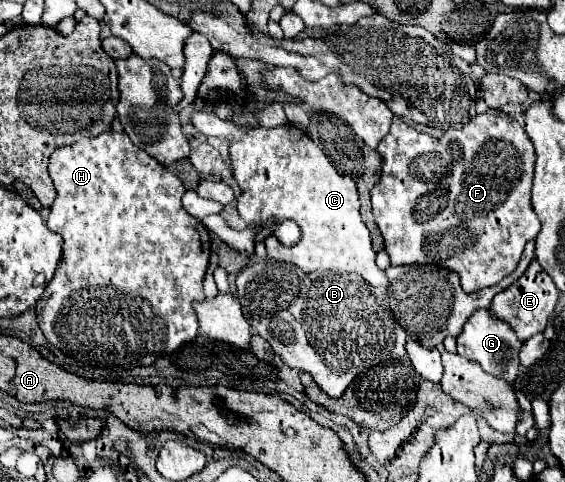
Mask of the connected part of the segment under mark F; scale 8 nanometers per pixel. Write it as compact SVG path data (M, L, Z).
M490 109L484 115L476 115L462 129L446 131L440 139L418 133L400 117L394 117L388 135L378 145L378 153L382 155L382 173L372 189L372 213L392 265L428 263L448 267L458 273L466 293L492 287L516 269L524 245L538 235L540 225L528 201L534 147L512 117Z

